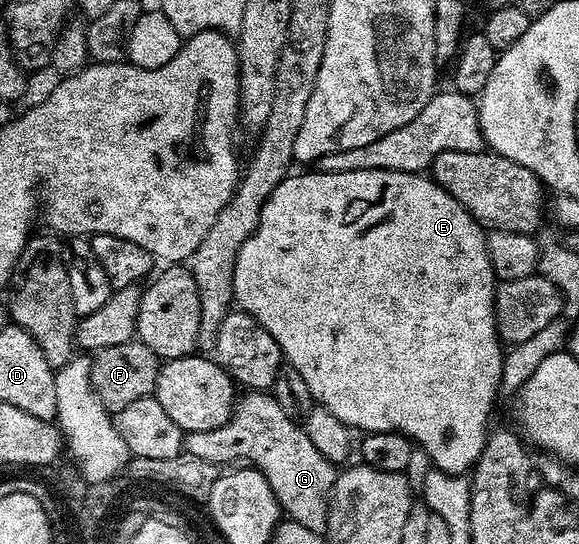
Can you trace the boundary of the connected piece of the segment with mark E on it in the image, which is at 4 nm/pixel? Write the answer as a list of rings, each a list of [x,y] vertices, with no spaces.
[[[301,170],[298,176],[290,174],[285,177],[283,182],[279,182],[279,186],[275,186],[271,198],[267,198],[267,202],[263,206],[263,214],[259,218],[259,226],[247,238],[247,242],[243,242],[243,250],[239,250],[239,258],[235,258],[233,299],[240,311],[245,312],[251,318],[255,318],[259,322],[259,326],[263,326],[263,330],[267,330],[267,334],[271,334],[271,338],[275,338],[279,350],[283,353],[284,363],[288,367],[299,370],[299,375],[307,382],[307,387],[311,389],[314,401],[320,407],[331,410],[331,414],[335,414],[335,418],[339,418],[349,429],[356,430],[361,434],[368,434],[370,432],[402,432],[403,435],[408,436],[410,440],[419,445],[420,451],[422,448],[433,459],[432,467],[436,471],[447,472],[451,476],[460,476],[468,473],[477,462],[481,446],[485,442],[487,429],[490,427],[489,415],[493,412],[493,399],[499,396],[501,386],[503,345],[500,336],[497,334],[497,319],[495,318],[495,310],[493,309],[493,299],[497,293],[499,281],[491,270],[491,262],[489,261],[487,246],[485,245],[486,235],[486,229],[477,223],[476,218],[463,205],[455,202],[455,198],[451,198],[451,194],[447,194],[447,190],[443,190],[432,178],[420,172],[400,172],[399,170],[318,172],[316,170]]]

